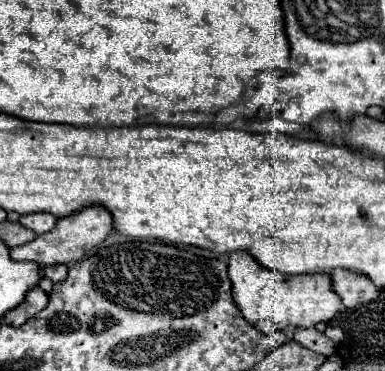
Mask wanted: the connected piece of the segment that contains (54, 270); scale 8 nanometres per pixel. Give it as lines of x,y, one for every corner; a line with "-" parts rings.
64,264
49,266
48,268
44,269
44,275
50,278
53,281
53,283
65,280
67,273
68,267

